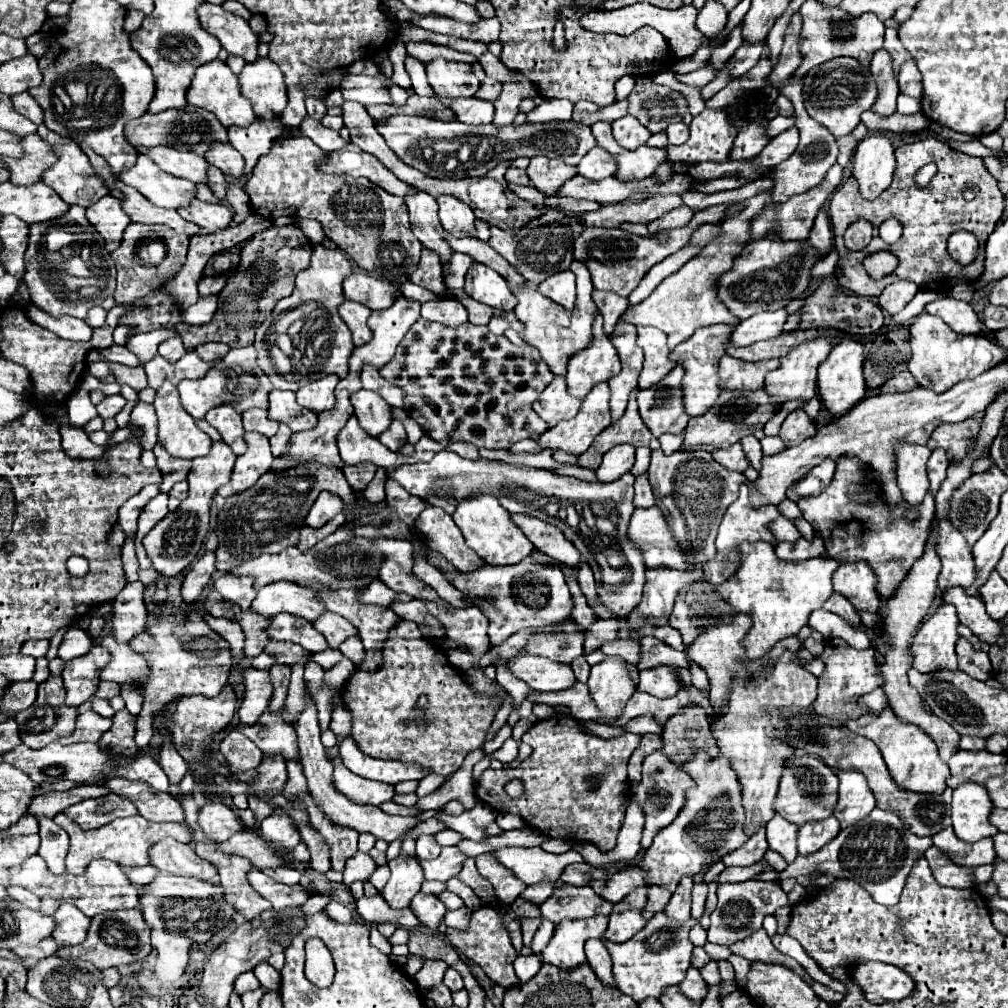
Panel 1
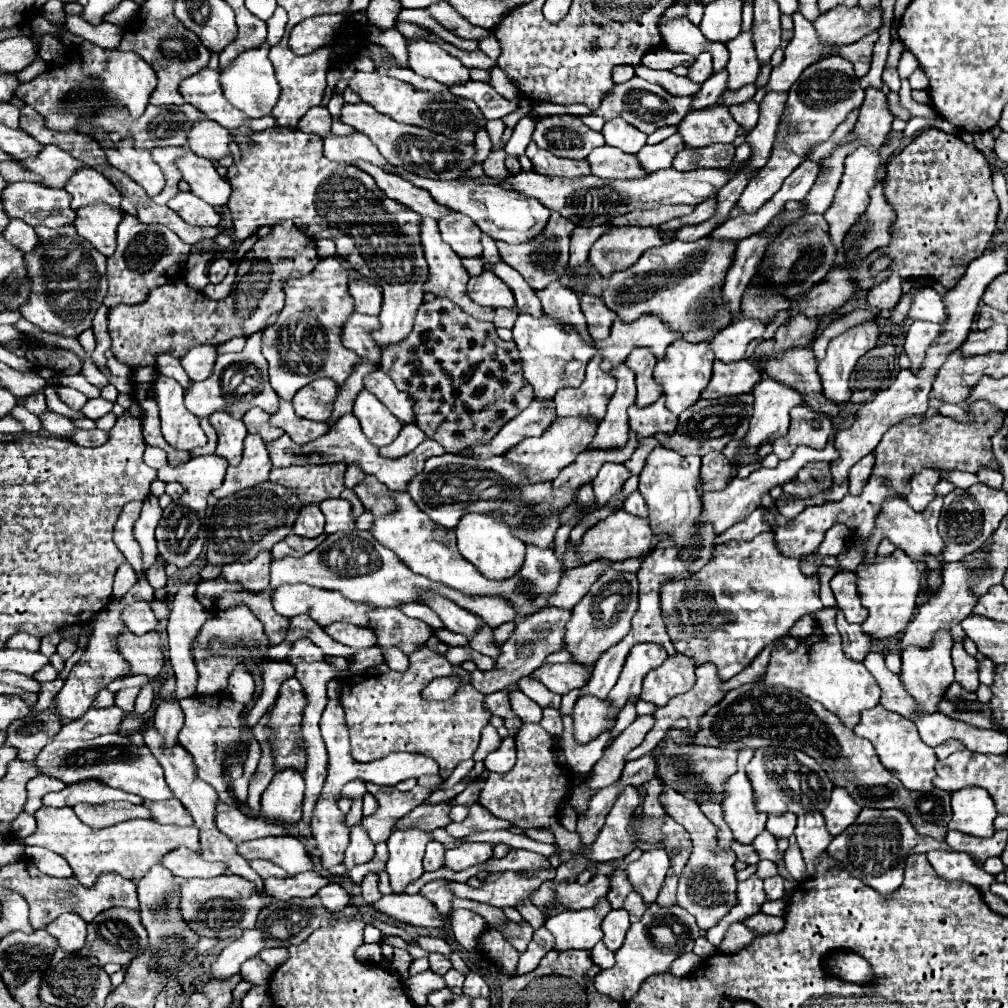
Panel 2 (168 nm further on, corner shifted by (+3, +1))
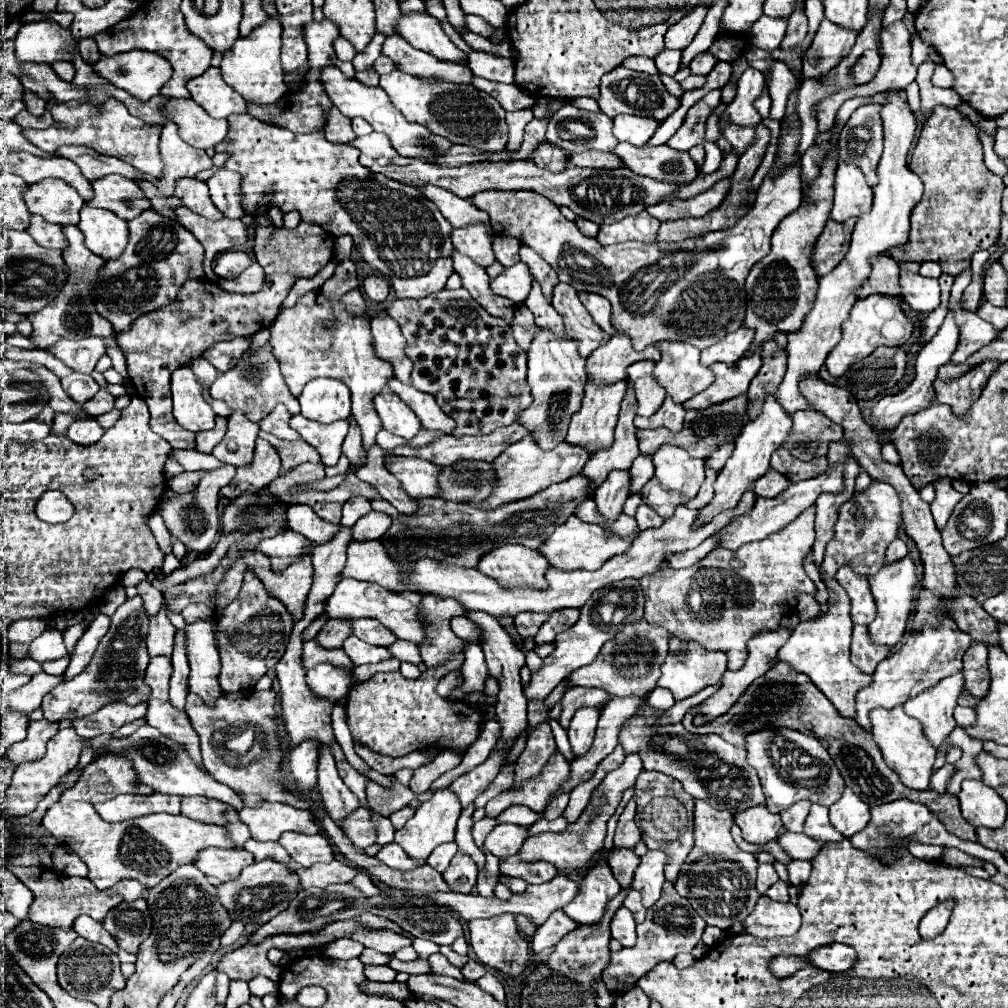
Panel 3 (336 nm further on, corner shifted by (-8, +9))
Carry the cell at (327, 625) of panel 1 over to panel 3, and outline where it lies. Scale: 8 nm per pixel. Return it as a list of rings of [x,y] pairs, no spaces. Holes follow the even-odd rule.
[[[363,618],[363,620],[353,620],[353,634],[369,644],[377,644],[377,646],[391,646],[397,636],[391,636],[391,630],[385,628],[383,624],[379,624],[379,620],[371,620],[371,618]]]

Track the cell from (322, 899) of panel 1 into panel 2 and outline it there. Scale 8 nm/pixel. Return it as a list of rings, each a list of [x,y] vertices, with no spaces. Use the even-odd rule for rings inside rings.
[[[326,884],[316,894],[322,902],[322,906],[330,912],[338,912],[350,904],[350,894],[340,884]]]

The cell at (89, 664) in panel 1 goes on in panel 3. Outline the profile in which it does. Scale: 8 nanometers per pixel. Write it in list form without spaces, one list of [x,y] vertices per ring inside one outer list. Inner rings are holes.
[[[141,596],[125,600],[111,616],[111,628],[101,638],[89,666],[71,680],[65,680],[43,698],[43,716],[49,722],[75,720],[97,712],[105,704],[125,700],[133,690],[143,684],[143,676],[149,664],[145,638],[149,632],[149,614],[143,608]]]

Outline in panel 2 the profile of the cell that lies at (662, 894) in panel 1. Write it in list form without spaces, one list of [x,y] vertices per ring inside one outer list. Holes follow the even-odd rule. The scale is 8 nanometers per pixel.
[[[630,892],[624,902],[624,908],[630,912],[630,922],[638,922],[642,918],[644,910],[648,908],[648,904],[642,900],[642,896],[638,892]]]

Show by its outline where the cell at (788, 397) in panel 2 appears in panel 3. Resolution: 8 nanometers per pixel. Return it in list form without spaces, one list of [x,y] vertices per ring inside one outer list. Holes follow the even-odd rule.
[[[769,396],[765,406],[763,406],[763,412],[761,416],[755,420],[755,422],[749,422],[743,430],[741,430],[741,436],[737,436],[737,446],[731,454],[731,458],[727,460],[725,468],[719,472],[717,480],[715,480],[715,496],[713,500],[699,510],[699,516],[695,518],[695,528],[711,522],[719,512],[723,510],[729,510],[729,508],[735,508],[741,500],[741,496],[753,486],[753,482],[761,476],[767,474],[769,470],[769,458],[771,454],[783,444],[783,440],[791,434],[791,418],[783,412],[783,408],[779,406],[777,398]]]

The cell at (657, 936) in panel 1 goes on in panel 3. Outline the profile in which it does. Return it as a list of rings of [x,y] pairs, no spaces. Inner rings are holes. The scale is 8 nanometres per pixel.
[[[671,882],[663,884],[661,898],[647,910],[645,922],[637,924],[637,944],[633,948],[623,948],[615,954],[611,954],[611,960],[607,968],[603,970],[601,978],[605,986],[613,992],[625,992],[627,988],[635,986],[641,976],[645,976],[649,970],[653,970],[659,962],[673,960],[679,952],[691,952],[695,944],[701,940],[701,934],[705,930],[703,920],[693,910],[687,898],[679,896]]]

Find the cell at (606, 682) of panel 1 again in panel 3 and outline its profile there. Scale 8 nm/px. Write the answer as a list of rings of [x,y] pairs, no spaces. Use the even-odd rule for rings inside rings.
[[[581,708],[581,710],[575,712],[575,716],[571,720],[571,726],[567,730],[571,752],[573,752],[575,758],[589,752],[589,748],[593,744],[597,720],[599,720],[599,710],[597,708]]]

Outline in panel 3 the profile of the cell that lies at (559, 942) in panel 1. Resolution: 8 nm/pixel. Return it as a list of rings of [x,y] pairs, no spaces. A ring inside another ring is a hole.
[[[599,860],[579,882],[577,896],[563,908],[579,924],[597,924],[605,912],[607,902],[621,890],[605,860]]]

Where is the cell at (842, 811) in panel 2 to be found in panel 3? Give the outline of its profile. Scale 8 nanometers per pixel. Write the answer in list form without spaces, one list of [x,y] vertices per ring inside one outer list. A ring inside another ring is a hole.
[[[845,788],[843,796],[829,808],[829,820],[837,832],[851,838],[869,824],[869,806],[863,804],[863,800],[859,800],[851,788]]]

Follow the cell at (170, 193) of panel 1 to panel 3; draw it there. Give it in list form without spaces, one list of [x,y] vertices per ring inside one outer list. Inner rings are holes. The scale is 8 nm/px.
[[[49,98],[45,108],[51,112],[55,124],[45,130],[23,130],[25,138],[31,144],[35,144],[37,148],[41,148],[45,152],[55,152],[63,144],[89,146],[99,154],[115,156],[123,162],[129,162],[131,166],[135,166],[143,174],[149,174],[153,178],[161,176],[163,162],[159,160],[159,148],[157,148],[161,128],[145,124],[137,116],[129,114],[129,110],[125,108],[123,102],[109,98],[101,106],[95,108],[95,104],[91,104],[91,102],[75,102],[75,100],[55,102],[53,98]]]

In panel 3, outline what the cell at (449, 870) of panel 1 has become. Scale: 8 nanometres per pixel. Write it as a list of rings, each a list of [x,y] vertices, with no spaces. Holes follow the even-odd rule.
[[[497,824],[493,832],[485,838],[485,850],[493,852],[497,858],[507,858],[517,854],[527,838],[529,828],[517,824]]]

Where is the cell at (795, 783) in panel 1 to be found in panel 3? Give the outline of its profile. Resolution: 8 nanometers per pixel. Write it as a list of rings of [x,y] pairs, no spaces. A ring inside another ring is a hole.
[[[763,728],[745,736],[745,750],[747,762],[761,778],[763,792],[767,796],[767,808],[775,814],[787,810],[799,800],[811,800],[829,808],[845,790],[845,782],[829,752],[813,736],[805,736],[791,728]]]

